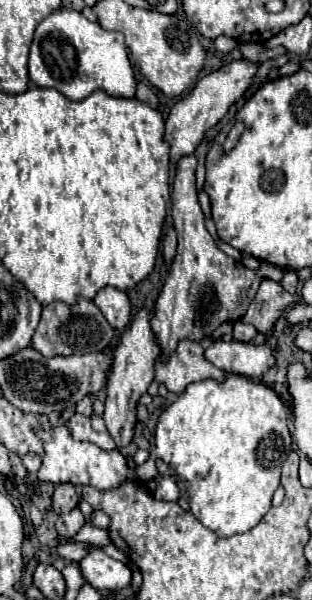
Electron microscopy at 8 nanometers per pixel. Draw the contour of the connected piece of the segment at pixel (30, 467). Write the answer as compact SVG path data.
M28 453L22 457L22 462L31 476L36 476L42 464L42 458L35 453Z

